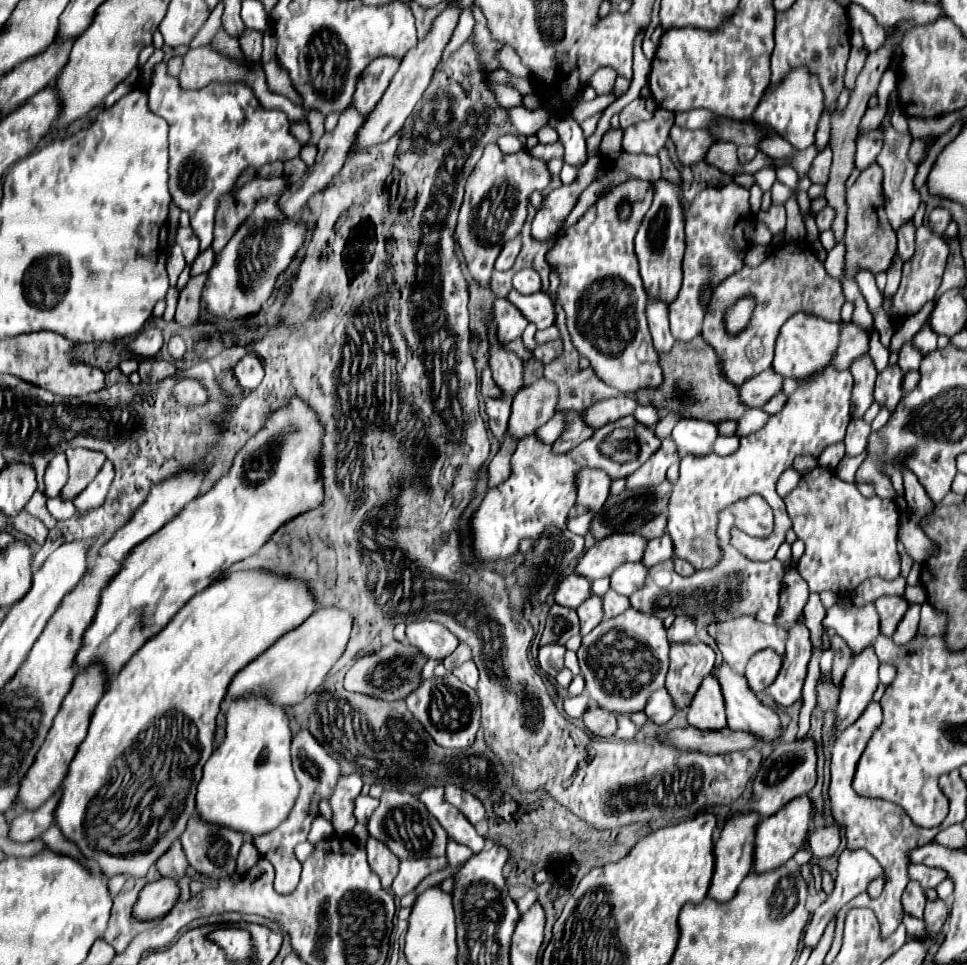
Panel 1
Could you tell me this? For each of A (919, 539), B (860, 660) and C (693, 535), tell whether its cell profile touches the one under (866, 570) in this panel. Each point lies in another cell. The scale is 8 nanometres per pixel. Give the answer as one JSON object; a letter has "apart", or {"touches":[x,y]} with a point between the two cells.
{"A":{"touches":[897,532]},"B":"apart","C":{"touches":[787,513]}}

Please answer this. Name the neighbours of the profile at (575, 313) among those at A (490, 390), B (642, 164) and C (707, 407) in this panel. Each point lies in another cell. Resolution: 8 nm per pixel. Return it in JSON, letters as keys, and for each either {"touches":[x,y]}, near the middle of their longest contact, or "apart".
{"A":"apart","B":{"touches":[608,193]},"C":{"touches":[662,381]}}

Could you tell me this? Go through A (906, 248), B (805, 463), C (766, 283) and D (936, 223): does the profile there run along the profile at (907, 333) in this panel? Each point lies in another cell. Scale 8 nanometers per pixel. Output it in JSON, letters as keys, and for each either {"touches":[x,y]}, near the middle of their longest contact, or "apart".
{"A":"apart","B":"apart","C":"apart","D":"apart"}

